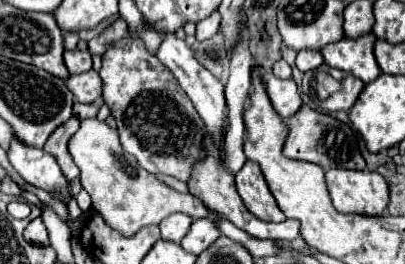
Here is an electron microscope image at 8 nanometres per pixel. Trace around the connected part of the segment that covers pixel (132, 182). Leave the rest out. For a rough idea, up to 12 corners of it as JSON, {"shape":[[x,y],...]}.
{"shape":[[81,120],[69,152],[111,228],[133,236],[175,212],[215,214],[157,182],[117,130]]}

